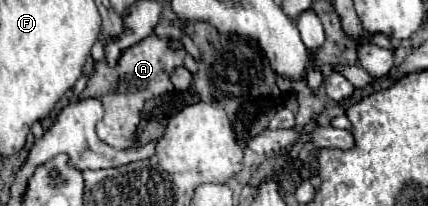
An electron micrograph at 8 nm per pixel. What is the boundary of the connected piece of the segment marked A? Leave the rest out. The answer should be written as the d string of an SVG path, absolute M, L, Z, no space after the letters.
M152 34L142 42L138 42L136 46L128 48L114 68L110 68L106 60L94 64L92 78L82 94L90 94L104 104L106 114L96 126L96 132L102 142L118 150L124 150L130 146L132 142L130 138L134 136L136 126L140 124L140 112L144 108L144 102L150 98L174 92L174 84L170 76L174 68L184 66L184 56L186 56L184 46L174 48L170 38L158 38L156 34Z

